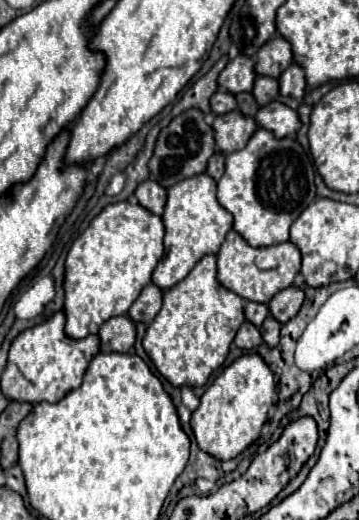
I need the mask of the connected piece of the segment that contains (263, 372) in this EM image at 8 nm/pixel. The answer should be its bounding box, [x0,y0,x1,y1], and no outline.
[191,353,275,461]

